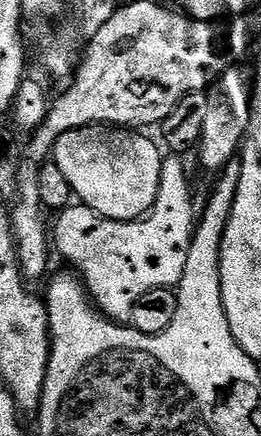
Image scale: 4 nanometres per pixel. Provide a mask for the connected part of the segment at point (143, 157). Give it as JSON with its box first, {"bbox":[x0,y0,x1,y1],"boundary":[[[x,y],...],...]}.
{"bbox":[52,124,164,222],"boundary":[[[103,124],[78,128],[58,136],[52,158],[62,176],[66,176],[73,195],[83,205],[112,222],[135,222],[156,203],[164,163],[161,147],[156,147],[146,135]]]}

